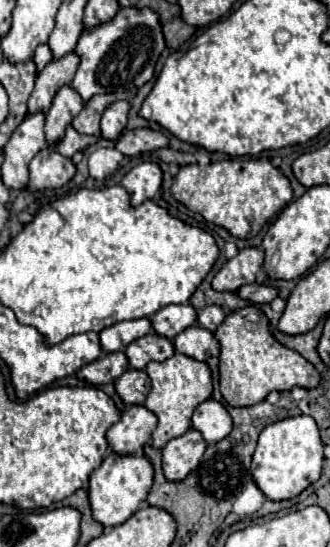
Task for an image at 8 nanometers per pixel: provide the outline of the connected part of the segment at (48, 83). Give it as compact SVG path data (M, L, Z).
M75 51L59 57L59 59L51 59L43 71L39 71L37 81L35 81L35 89L29 97L29 113L33 111L49 111L49 105L53 101L55 91L61 85L71 83L77 67L79 67L79 55Z

